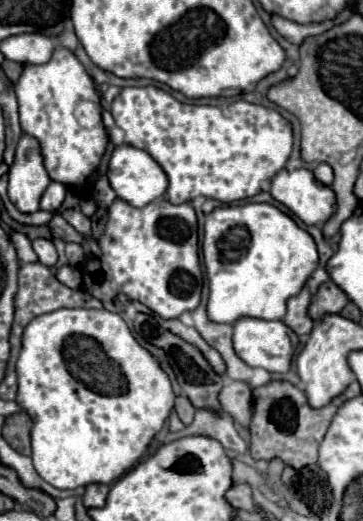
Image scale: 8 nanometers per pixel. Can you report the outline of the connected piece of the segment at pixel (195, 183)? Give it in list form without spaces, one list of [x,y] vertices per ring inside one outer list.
[[[145,86],[145,88],[123,88],[113,100],[111,114],[115,124],[125,132],[125,144],[147,150],[155,162],[165,170],[169,186],[165,198],[171,204],[191,202],[197,196],[215,198],[221,202],[237,202],[251,198],[261,192],[261,184],[271,180],[287,162],[293,148],[291,124],[273,108],[237,100],[227,106],[227,114],[211,105],[186,104],[175,100],[169,92]]]

